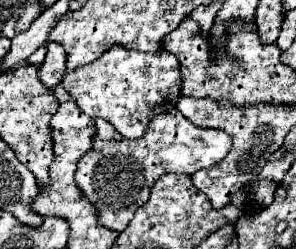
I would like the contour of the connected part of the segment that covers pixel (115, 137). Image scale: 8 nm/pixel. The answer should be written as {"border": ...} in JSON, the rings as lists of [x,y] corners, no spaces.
{"border":[[[177,109],[153,117],[149,129],[141,139],[125,139],[103,119],[95,119],[97,135],[93,137],[93,149],[79,161],[75,181],[83,195],[99,211],[99,223],[123,231],[133,213],[149,199],[149,189],[165,173],[193,175],[207,165],[217,165],[231,149],[231,137],[225,131],[197,127],[187,121]]]}

